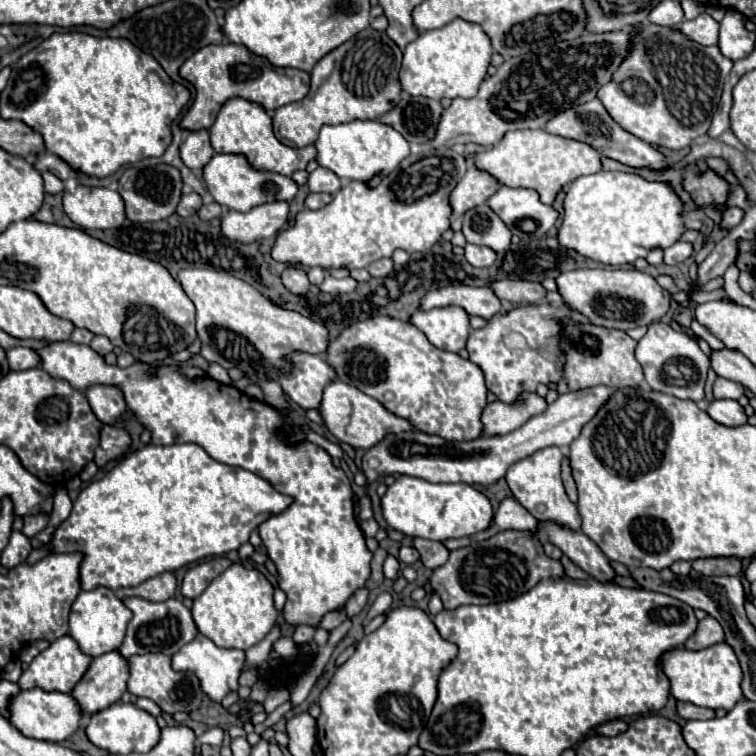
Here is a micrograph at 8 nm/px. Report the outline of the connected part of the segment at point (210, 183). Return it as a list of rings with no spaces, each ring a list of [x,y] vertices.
[[[216,154],[204,166],[202,180],[206,182],[208,192],[220,206],[226,206],[236,212],[248,212],[254,206],[260,206],[266,202],[292,202],[298,192],[298,186],[292,178],[276,172],[258,172],[246,162],[244,156],[238,156],[238,154]]]

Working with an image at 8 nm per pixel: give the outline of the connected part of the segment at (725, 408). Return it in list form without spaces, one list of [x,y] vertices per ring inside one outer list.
[[[714,400],[710,402],[706,412],[710,414],[712,420],[724,426],[742,426],[748,420],[744,408],[736,400]]]

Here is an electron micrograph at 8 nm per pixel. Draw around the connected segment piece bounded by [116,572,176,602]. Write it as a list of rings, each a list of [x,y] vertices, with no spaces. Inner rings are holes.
[[[162,572],[138,586],[130,586],[130,588],[118,588],[116,596],[120,600],[130,598],[130,596],[140,596],[152,602],[160,602],[160,600],[168,600],[172,598],[176,592],[176,576],[172,572]]]

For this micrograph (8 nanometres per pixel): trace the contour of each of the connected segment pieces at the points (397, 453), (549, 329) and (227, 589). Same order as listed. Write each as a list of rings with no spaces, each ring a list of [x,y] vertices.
[[[594,386],[562,394],[546,408],[546,412],[532,416],[524,426],[504,436],[480,436],[470,442],[448,442],[440,436],[430,436],[424,432],[390,434],[378,446],[370,448],[362,458],[366,486],[378,480],[380,474],[406,474],[424,478],[428,482],[464,482],[472,486],[490,486],[498,482],[514,462],[524,460],[542,448],[568,448],[580,436],[584,422],[588,422],[588,418],[594,418],[596,410],[608,402],[612,390],[614,388],[610,386]]]
[[[524,304],[510,310],[502,310],[488,320],[480,330],[472,330],[466,350],[470,360],[484,372],[486,388],[498,396],[500,402],[520,402],[520,394],[536,392],[538,384],[558,384],[564,378],[564,350],[560,348],[560,336],[566,318],[576,312],[568,306]]]
[[[232,564],[210,586],[194,598],[192,618],[200,634],[210,638],[220,648],[248,650],[258,644],[276,624],[278,612],[272,602],[272,584],[258,570],[248,570],[242,564]]]

